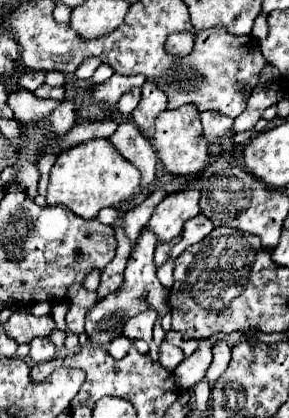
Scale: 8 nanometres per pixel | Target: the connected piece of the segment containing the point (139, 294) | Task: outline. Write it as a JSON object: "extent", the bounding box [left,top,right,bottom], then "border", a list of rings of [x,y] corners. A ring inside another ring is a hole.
{"extent":[86,227,170,345],"border":[[[146,227],[142,229],[140,237],[134,243],[132,255],[128,259],[126,271],[124,271],[124,283],[110,293],[108,297],[100,299],[94,309],[90,309],[90,313],[86,315],[86,333],[90,337],[92,343],[96,345],[108,345],[114,337],[122,335],[122,325],[126,325],[126,321],[146,309],[154,309],[158,311],[160,317],[164,317],[170,311],[168,305],[168,289],[162,287],[162,283],[156,277],[156,265],[154,265],[154,247],[156,247],[158,239],[154,237],[154,233],[150,233]]]}

